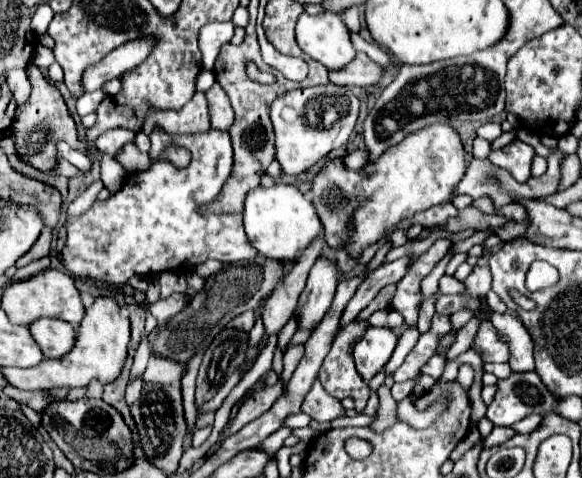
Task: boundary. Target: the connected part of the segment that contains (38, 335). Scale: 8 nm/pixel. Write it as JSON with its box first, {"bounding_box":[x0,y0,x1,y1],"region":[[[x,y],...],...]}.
{"bounding_box":[29,319,75,357],"region":[[[37,319],[29,325],[29,333],[45,357],[63,357],[73,347],[75,329],[61,319]]]}

